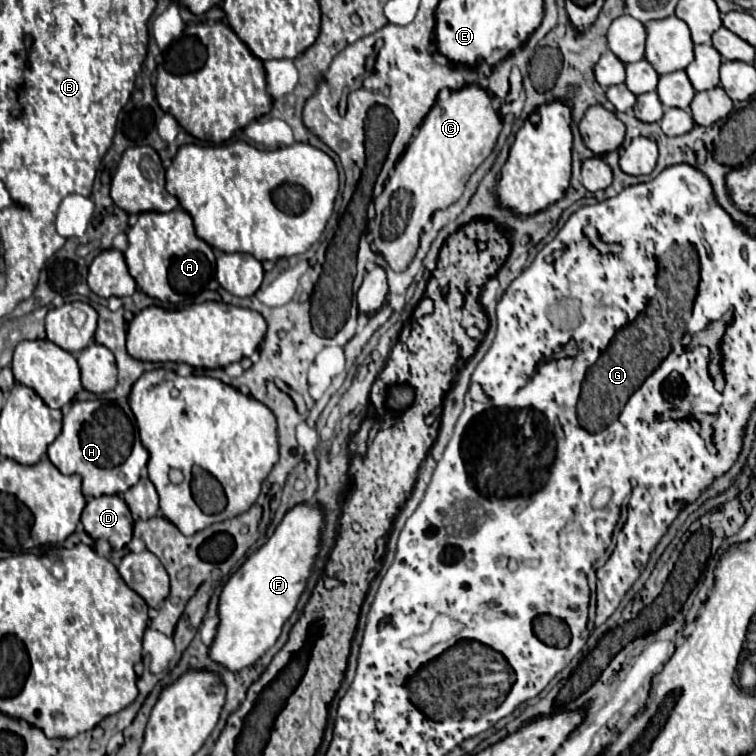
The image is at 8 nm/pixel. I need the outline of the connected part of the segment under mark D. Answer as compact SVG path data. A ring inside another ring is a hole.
M119 495L89 499L81 514L81 523L93 539L107 539L113 549L122 549L131 541L133 517Z

